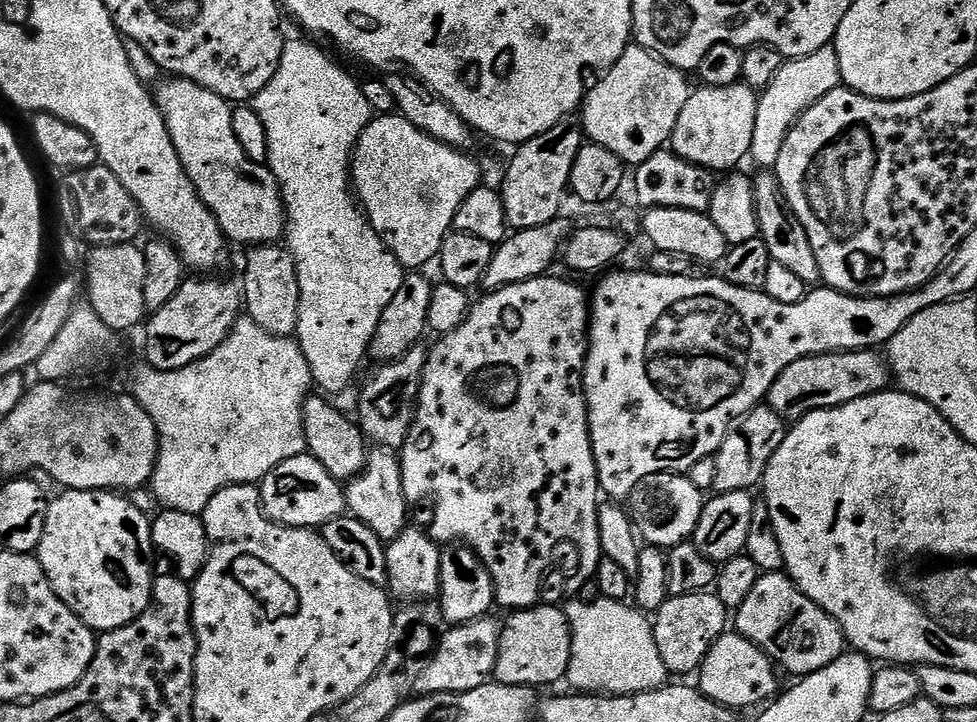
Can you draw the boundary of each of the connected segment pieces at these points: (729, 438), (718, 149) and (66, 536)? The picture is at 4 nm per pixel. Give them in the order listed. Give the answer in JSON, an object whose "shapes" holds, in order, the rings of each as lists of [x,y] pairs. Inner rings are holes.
{"shapes":[[[[767,406],[751,408],[747,414],[735,421],[715,454],[718,466],[718,471],[714,473],[715,491],[747,492],[755,489],[755,484],[757,487],[763,481],[766,466],[770,466],[770,458],[774,458],[774,450],[782,446],[785,431],[785,420]]],[[[743,82],[697,89],[689,95],[686,106],[682,106],[682,114],[678,114],[678,126],[674,126],[670,141],[671,151],[713,174],[727,173],[749,159],[760,101],[757,89]]],[[[73,488],[59,494],[61,496],[48,505],[46,530],[34,553],[54,594],[58,594],[72,613],[97,633],[113,632],[134,622],[152,603],[152,520],[132,505],[127,495],[116,490],[95,492]]]]}

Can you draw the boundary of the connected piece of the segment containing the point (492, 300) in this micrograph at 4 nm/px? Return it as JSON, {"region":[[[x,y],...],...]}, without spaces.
{"region":[[[545,274],[481,295],[481,300],[477,299],[473,303],[466,322],[462,322],[458,330],[437,339],[437,344],[428,352],[412,429],[404,447],[398,452],[402,490],[409,505],[416,506],[419,500],[432,500],[432,525],[427,525],[426,528],[428,537],[441,546],[463,546],[476,552],[486,570],[490,570],[490,578],[496,591],[496,604],[508,608],[507,610],[556,606],[561,603],[563,596],[572,598],[583,593],[580,591],[583,590],[584,583],[587,580],[589,583],[595,577],[596,567],[602,559],[599,542],[602,493],[590,442],[588,403],[584,397],[584,370],[588,363],[590,343],[590,296],[578,285],[552,275]]]}

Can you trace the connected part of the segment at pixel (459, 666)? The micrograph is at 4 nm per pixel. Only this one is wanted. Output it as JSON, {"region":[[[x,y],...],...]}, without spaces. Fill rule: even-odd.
{"region":[[[487,615],[469,624],[449,627],[439,637],[441,640],[436,653],[425,662],[424,669],[417,676],[415,673],[415,691],[421,696],[454,694],[466,690],[478,690],[478,686],[489,683],[496,675],[496,664],[500,661],[500,641],[502,639],[501,621],[492,619],[491,615]]]}

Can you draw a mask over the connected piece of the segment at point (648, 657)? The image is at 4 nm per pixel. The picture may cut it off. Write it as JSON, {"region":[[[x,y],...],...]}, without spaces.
{"region":[[[576,598],[571,601],[572,605],[567,605],[568,625],[572,631],[572,653],[570,654],[570,666],[568,667],[567,683],[572,683],[571,686],[578,692],[591,692],[593,694],[607,694],[609,696],[629,696],[635,692],[649,692],[655,688],[662,688],[669,683],[670,673],[668,667],[662,662],[662,654],[658,654],[658,642],[654,642],[654,634],[652,633],[652,620],[639,608],[631,603],[623,600],[605,600],[603,598],[595,598],[587,604],[586,601],[580,600],[584,598]]]}

